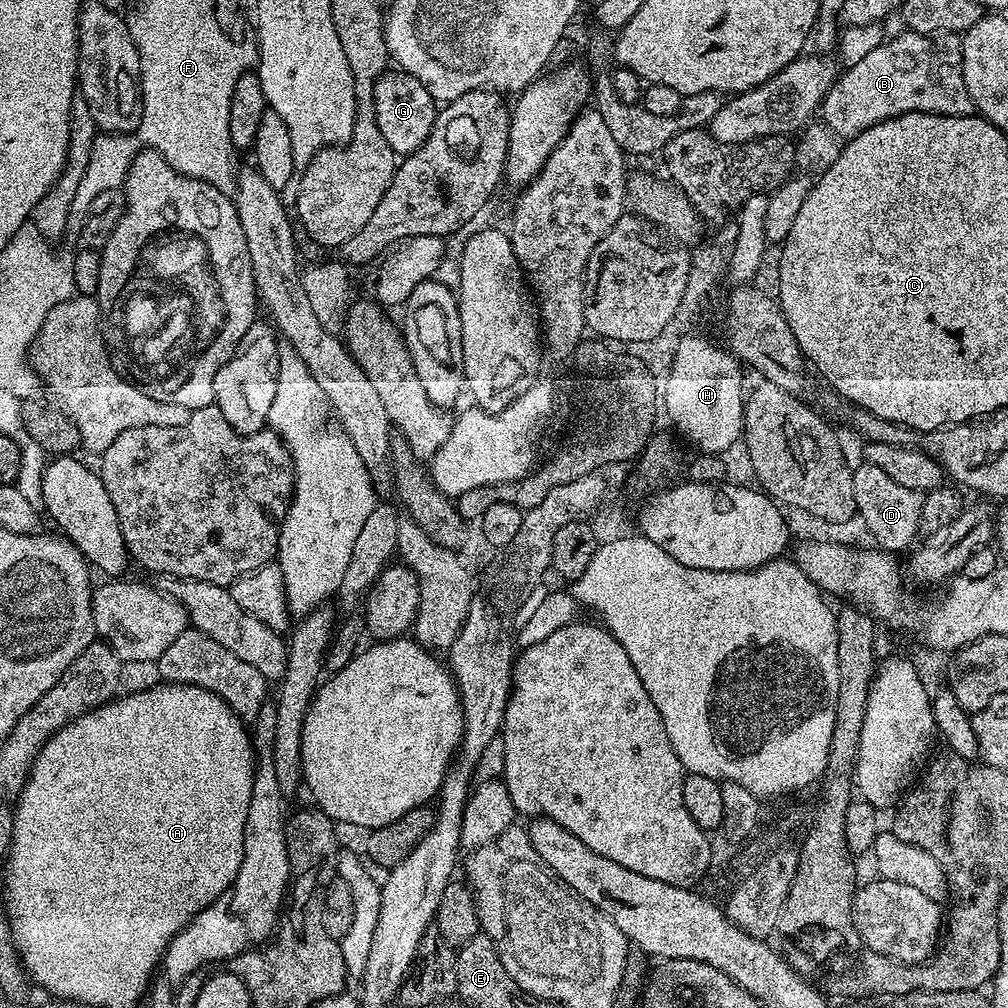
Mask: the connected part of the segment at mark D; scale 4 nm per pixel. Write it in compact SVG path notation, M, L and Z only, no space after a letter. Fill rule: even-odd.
M860 462L860 465L852 468L852 481L858 520L864 523L865 530L872 535L871 543L880 551L893 554L900 554L903 548L911 549L912 539L921 535L924 493L894 482L894 478L889 478L884 471L878 470L878 466L867 462Z

